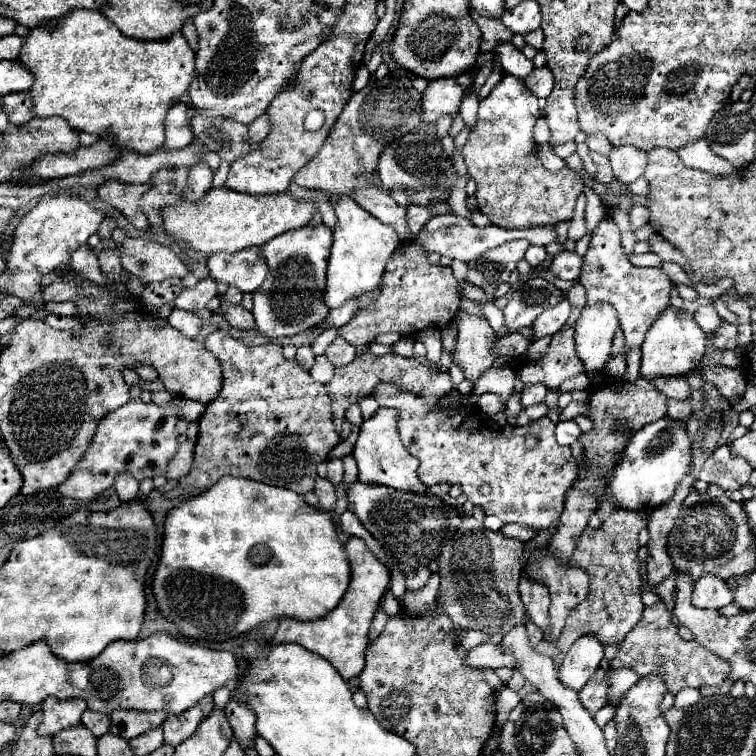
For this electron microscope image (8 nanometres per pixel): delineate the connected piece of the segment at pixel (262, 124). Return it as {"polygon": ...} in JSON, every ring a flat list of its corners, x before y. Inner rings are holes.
{"polygon":[[263,114,261,118,257,118,253,124,249,124,249,138,255,142,263,142,265,140,265,136,269,134,269,128,271,128,271,124,269,124,269,116,267,114]]}

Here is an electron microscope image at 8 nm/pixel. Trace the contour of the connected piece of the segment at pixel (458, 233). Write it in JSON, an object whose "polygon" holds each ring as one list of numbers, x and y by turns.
{"polygon":[[443,214,443,216,435,216,431,218,423,230,419,232,415,244,419,244,425,252,437,252,441,256,447,256,447,258,455,258,455,260,461,260,461,262,471,262,475,260,477,256,481,256,483,252,491,250,491,248,497,248,505,242,511,242,511,240,517,240,517,238,525,238,529,240,531,244,539,244,539,246,547,246,551,242,557,240,557,232,555,232,555,226,539,226,539,228,499,228,499,226,485,226,485,228,477,228,473,226,467,218,463,216,453,216,453,214]]}

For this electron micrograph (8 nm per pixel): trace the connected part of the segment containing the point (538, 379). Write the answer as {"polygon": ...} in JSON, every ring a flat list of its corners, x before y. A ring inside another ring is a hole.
{"polygon":[[565,326,561,332,553,334,547,352,541,354,535,362,519,364,515,372,525,386,543,384,549,390,559,390,567,378,585,372,581,360,575,356,573,326]]}

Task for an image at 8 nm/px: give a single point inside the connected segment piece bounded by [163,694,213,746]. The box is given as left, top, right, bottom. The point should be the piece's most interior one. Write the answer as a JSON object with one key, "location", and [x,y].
{"location":[177,728]}

